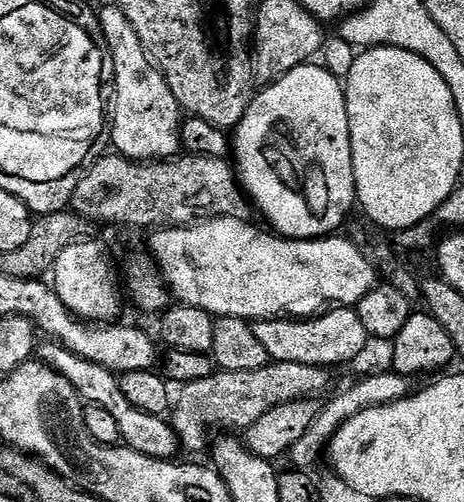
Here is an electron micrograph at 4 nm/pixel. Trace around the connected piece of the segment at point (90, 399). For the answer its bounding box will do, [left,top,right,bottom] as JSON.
[45,346,181,461]

